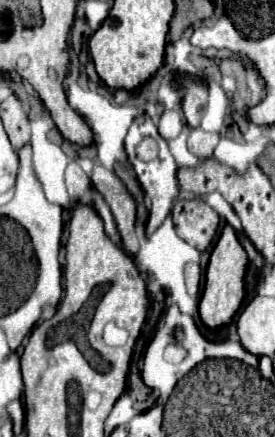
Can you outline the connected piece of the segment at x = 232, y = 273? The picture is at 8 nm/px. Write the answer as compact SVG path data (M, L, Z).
M230 224L224 226L212 254L210 254L210 262L208 262L208 270L206 270L206 282L204 282L204 292L200 298L200 320L206 328L214 330L220 326L230 324L230 320L234 318L234 314L238 312L244 296L246 296L246 270L248 270L248 254L242 248L234 228Z

